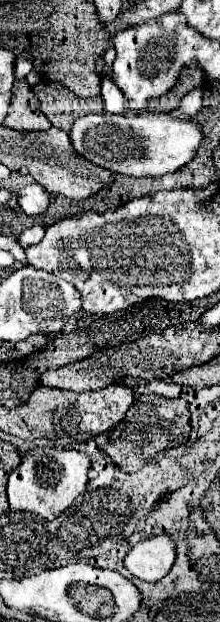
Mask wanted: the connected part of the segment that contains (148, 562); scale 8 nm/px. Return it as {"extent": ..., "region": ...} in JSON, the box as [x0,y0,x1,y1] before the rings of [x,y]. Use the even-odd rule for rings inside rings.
{"extent":[124,535,174,581],"region":[[[156,535],[136,543],[124,557],[124,567],[142,581],[160,581],[174,563],[174,543],[166,535]]]}

